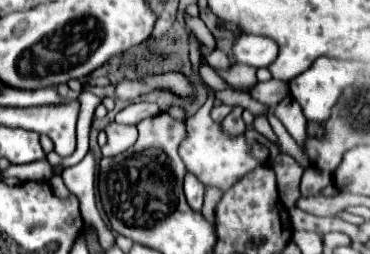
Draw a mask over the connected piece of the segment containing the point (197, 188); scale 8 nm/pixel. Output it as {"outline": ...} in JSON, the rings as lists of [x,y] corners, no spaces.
{"outline":[[[190,172],[186,174],[184,180],[184,194],[186,194],[186,202],[192,210],[200,212],[202,210],[202,202],[204,202],[204,184],[198,182],[198,178],[194,178]]]}

